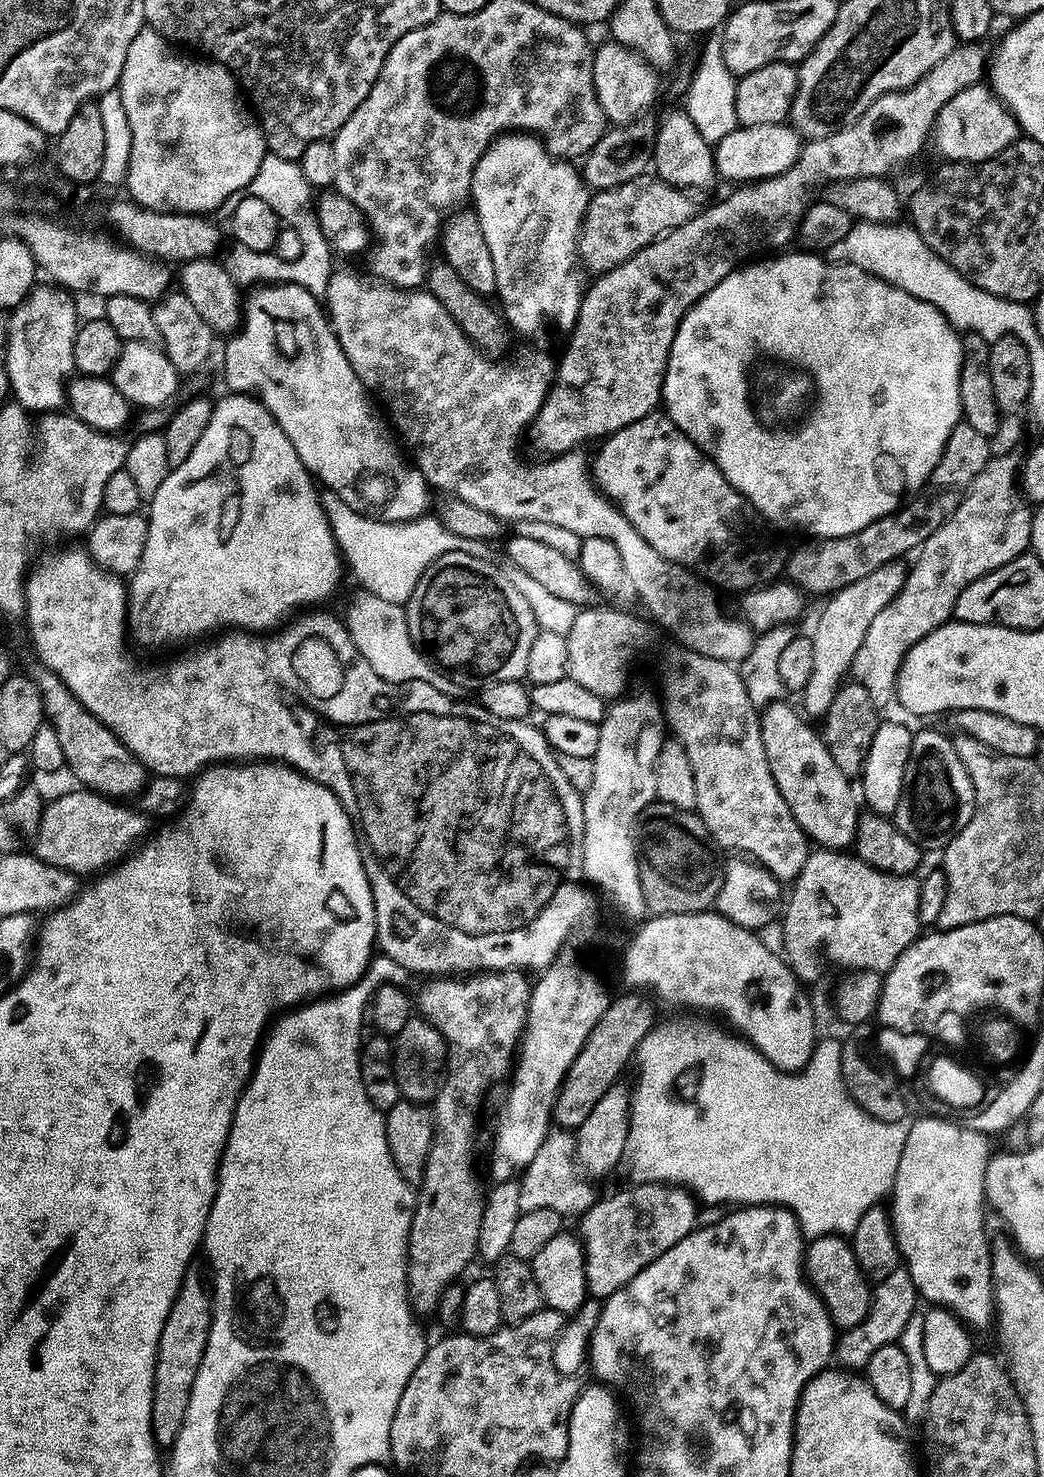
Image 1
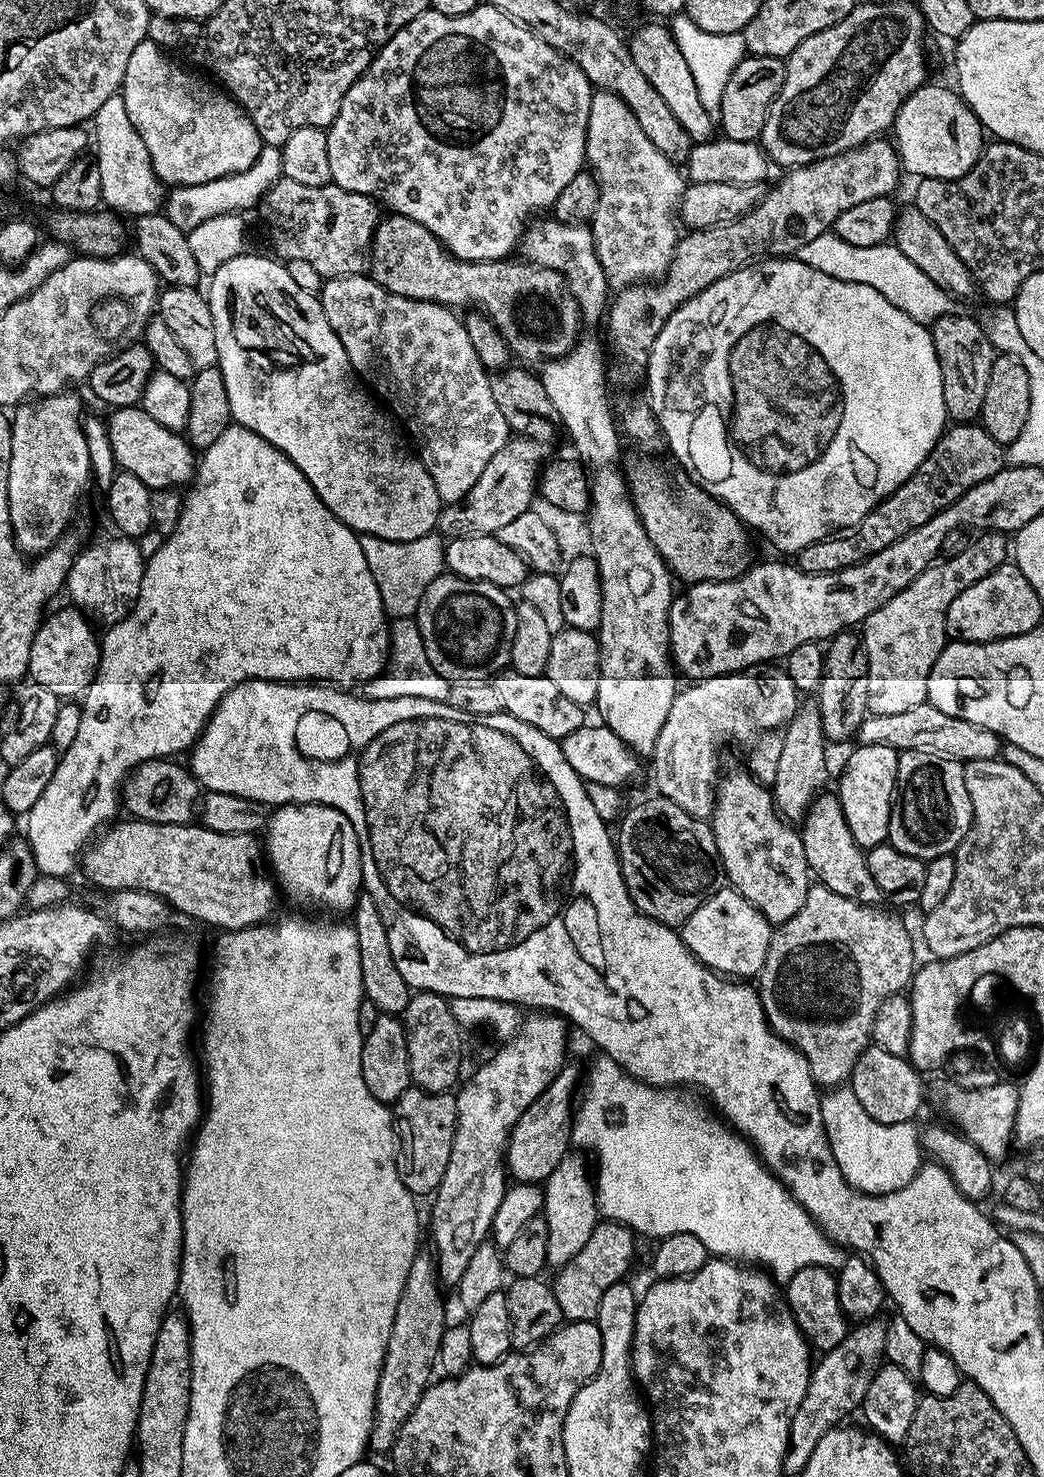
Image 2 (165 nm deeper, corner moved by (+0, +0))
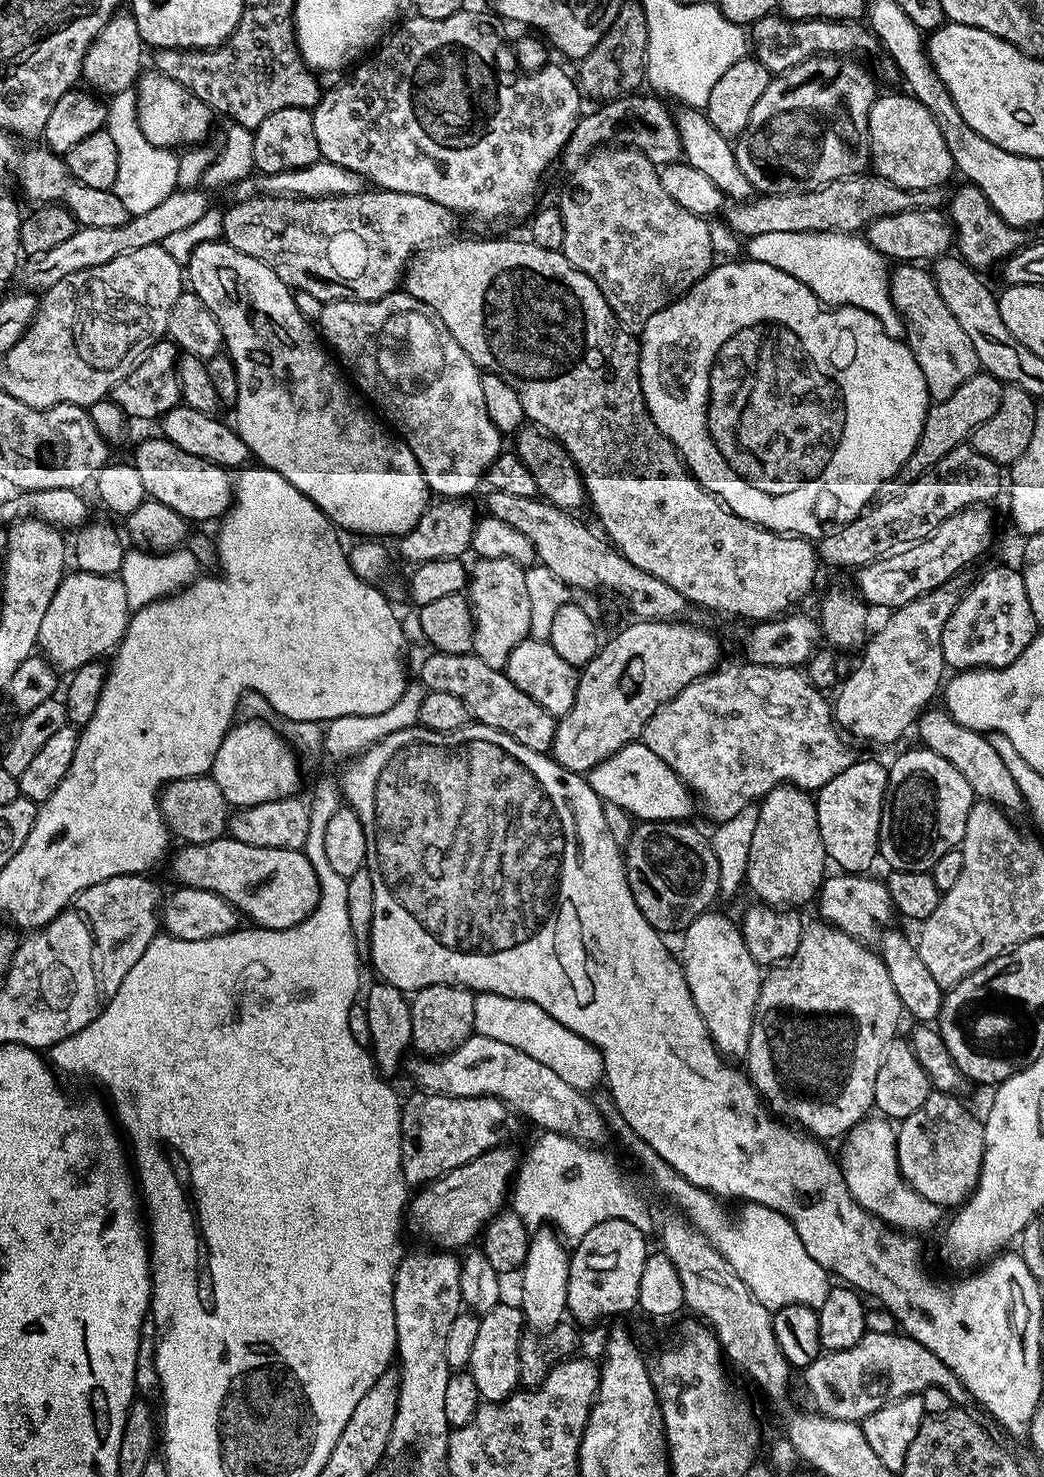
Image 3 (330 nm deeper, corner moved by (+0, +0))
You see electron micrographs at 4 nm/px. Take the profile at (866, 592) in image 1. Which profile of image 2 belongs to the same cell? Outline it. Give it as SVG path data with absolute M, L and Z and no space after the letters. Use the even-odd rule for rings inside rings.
M809 706L809 708L801 707L788 721L782 735L784 738L782 754L779 755L778 772L775 775L770 791L780 816L789 822L800 822L803 821L805 814L808 813L808 807L812 804L812 801L825 791L824 783L828 780L828 752L824 749L826 741L822 730L820 709L815 706Z

